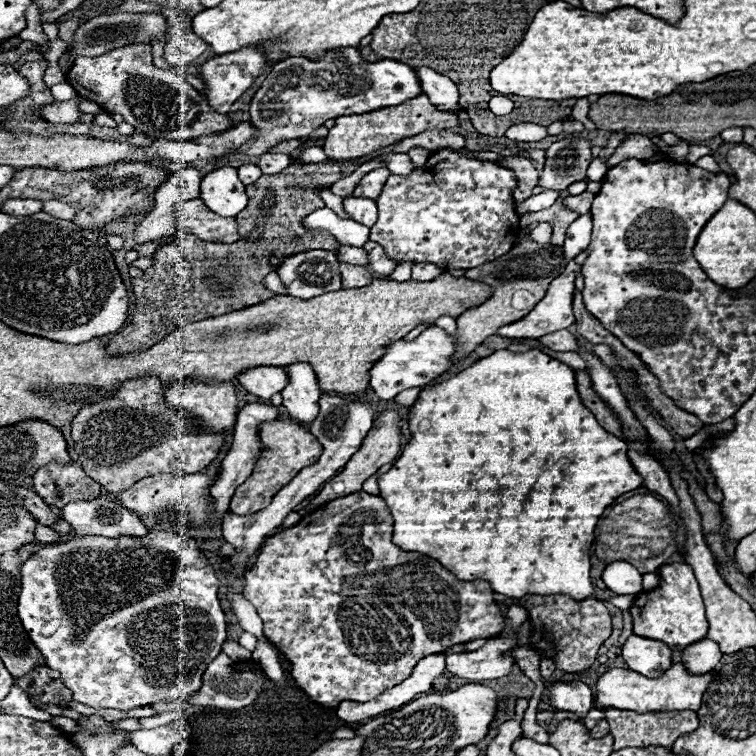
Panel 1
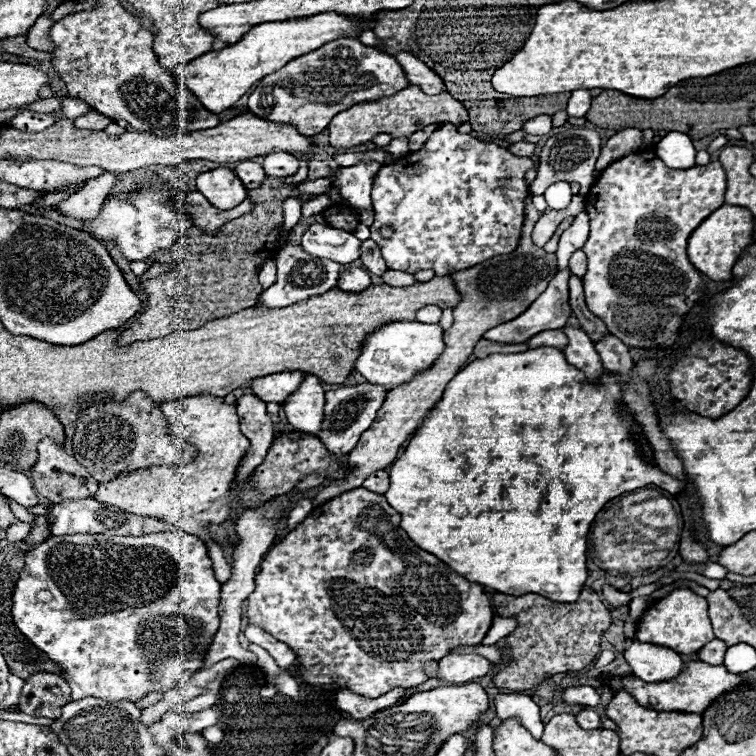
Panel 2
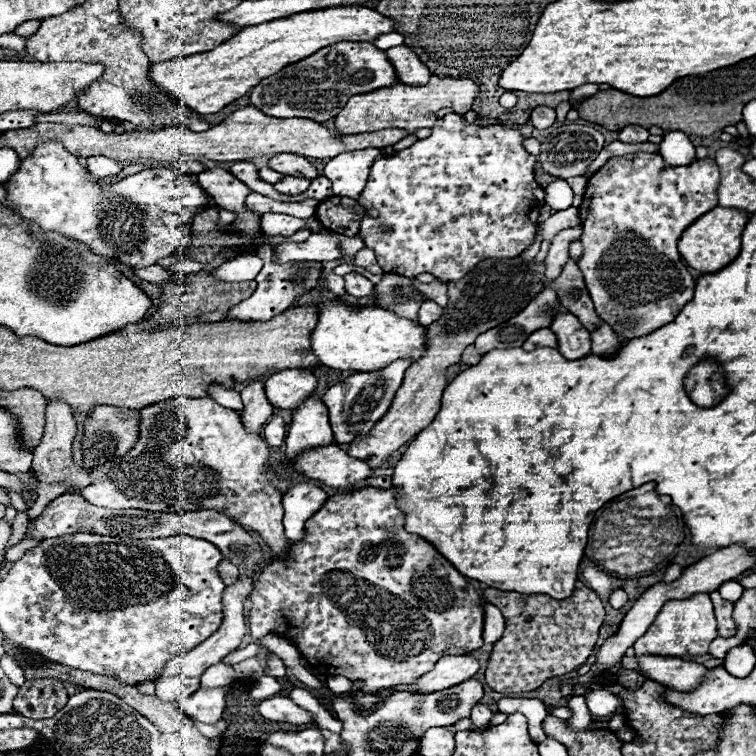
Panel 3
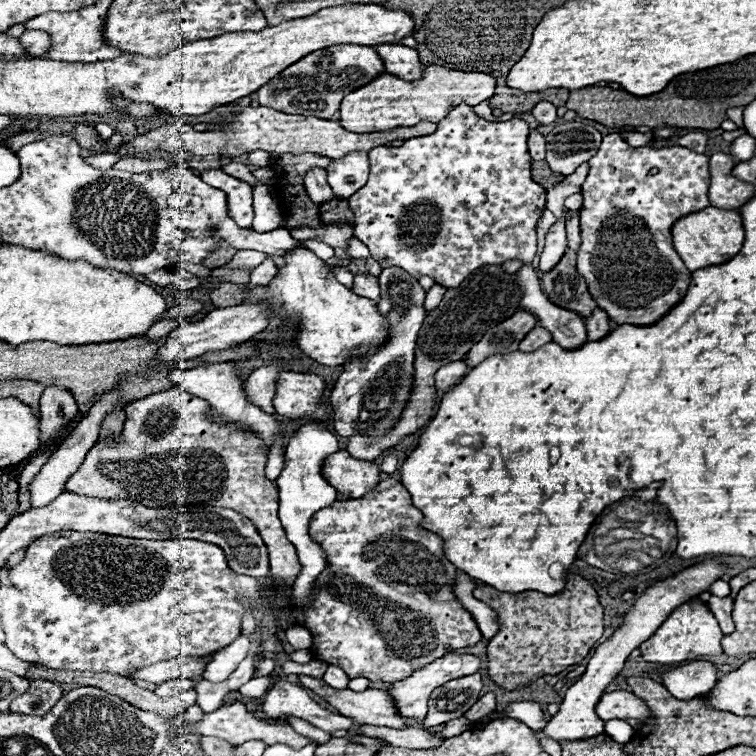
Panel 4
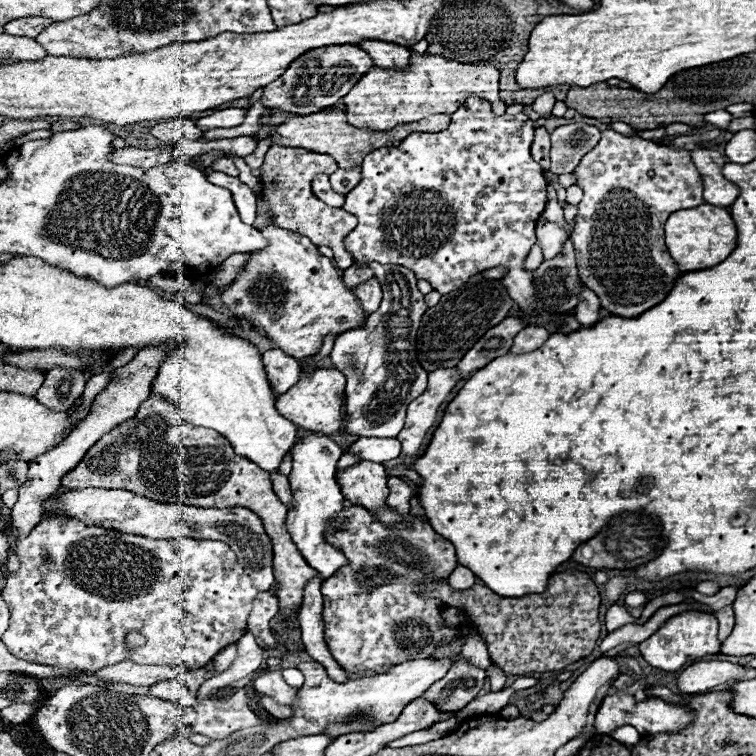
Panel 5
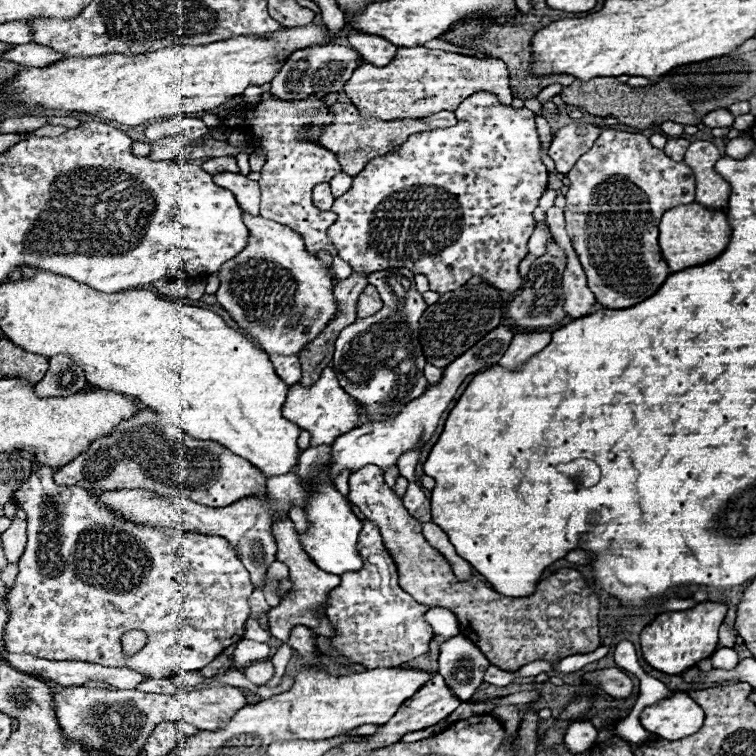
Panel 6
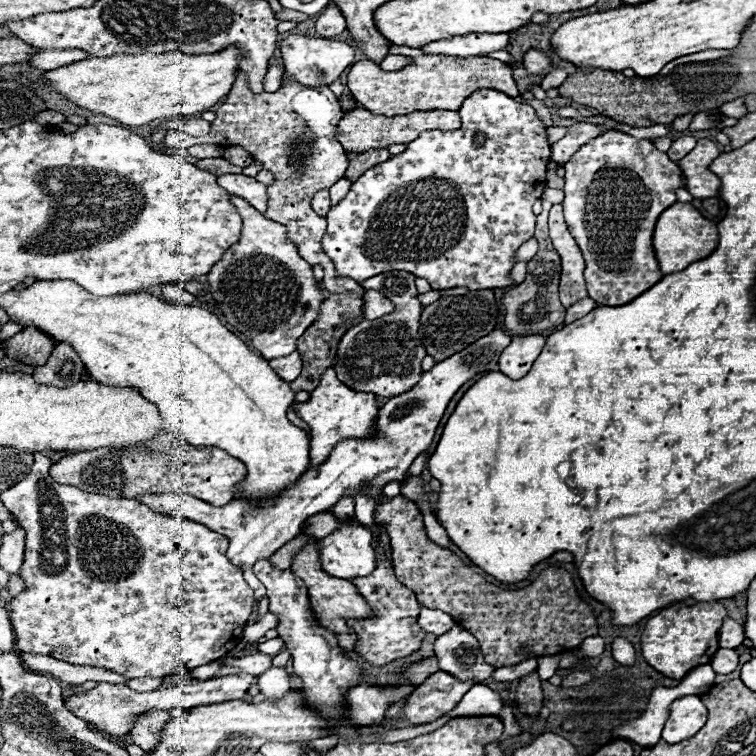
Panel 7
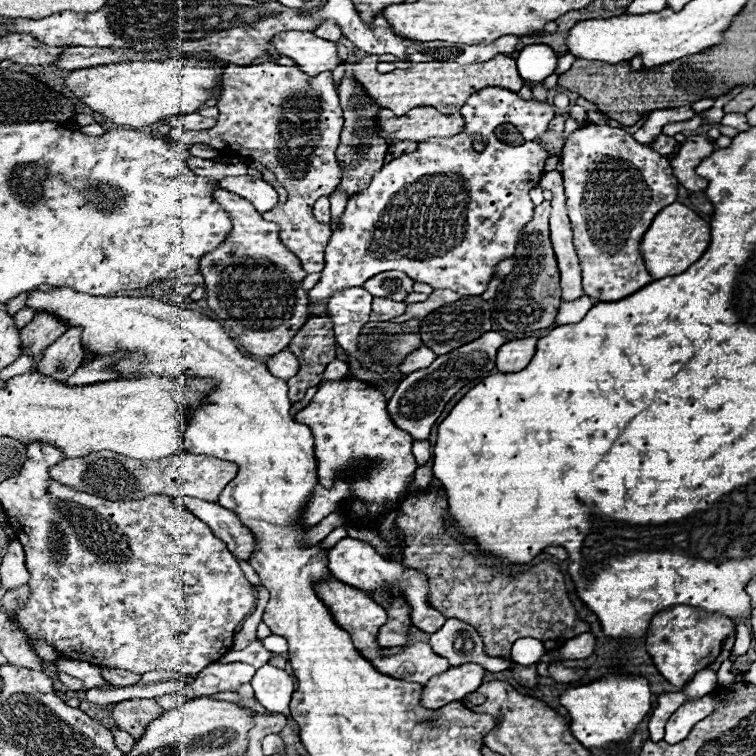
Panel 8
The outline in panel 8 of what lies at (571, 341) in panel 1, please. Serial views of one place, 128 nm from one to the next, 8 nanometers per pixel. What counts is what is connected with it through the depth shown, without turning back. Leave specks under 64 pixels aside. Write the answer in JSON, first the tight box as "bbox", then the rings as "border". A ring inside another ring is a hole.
{"bbox":[496,338,538,372],"border":[[[522,338],[522,340],[510,340],[498,350],[496,366],[500,372],[520,372],[530,363],[536,352],[538,338]]]}

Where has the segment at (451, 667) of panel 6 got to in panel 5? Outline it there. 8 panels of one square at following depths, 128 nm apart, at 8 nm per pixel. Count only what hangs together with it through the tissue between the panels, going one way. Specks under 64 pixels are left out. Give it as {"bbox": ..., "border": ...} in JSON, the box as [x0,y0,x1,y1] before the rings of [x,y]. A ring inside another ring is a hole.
{"bbox":[426,660,484,714],"border":[[[458,660],[442,680],[428,688],[426,700],[436,704],[444,714],[458,712],[478,696],[484,686],[484,678],[484,670],[468,664],[466,660]]]}

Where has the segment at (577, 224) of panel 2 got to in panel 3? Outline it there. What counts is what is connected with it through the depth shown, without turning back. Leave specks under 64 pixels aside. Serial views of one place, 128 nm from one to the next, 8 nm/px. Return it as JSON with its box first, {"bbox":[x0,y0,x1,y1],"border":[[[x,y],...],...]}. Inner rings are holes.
{"bbox":[546,225,582,280],"border":[[[581,225],[574,229],[564,229],[558,232],[550,245],[550,252],[546,256],[546,276],[550,280],[558,278],[562,272],[562,264],[568,260],[568,246],[574,240],[580,240],[582,235]]]}

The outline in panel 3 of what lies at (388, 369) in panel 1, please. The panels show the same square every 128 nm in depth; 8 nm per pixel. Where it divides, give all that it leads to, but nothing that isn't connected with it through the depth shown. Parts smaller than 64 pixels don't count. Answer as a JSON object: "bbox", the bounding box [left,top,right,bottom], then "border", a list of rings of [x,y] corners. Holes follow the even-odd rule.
{"bbox":[312,294,426,372],"border":[[[326,294],[318,300],[320,318],[312,332],[312,350],[316,358],[336,370],[354,370],[354,372],[376,372],[378,368],[386,368],[394,360],[402,360],[402,356],[410,356],[410,360],[418,360],[422,352],[426,352],[426,328],[418,322],[402,318],[384,308],[356,308],[344,300],[336,300],[336,296]]]}

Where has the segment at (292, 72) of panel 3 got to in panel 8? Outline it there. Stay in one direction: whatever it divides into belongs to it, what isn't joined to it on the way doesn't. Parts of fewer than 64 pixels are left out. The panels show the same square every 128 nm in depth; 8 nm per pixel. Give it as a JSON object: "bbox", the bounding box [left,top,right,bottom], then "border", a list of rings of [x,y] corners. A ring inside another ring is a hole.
{"bbox":[272,32,344,76],"border":[[[280,32],[272,38],[274,48],[296,62],[308,76],[332,72],[344,60],[338,60],[336,42],[322,40],[312,32]]]}

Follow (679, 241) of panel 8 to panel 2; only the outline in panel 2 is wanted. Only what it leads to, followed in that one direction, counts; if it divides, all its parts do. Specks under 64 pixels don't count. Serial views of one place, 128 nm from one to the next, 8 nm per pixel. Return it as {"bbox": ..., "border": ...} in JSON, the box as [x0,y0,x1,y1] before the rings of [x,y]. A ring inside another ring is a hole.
{"bbox":[688,204,754,282],"border":[[[724,204],[716,212],[712,212],[690,236],[688,240],[688,258],[690,262],[706,274],[710,280],[728,282],[732,280],[732,268],[746,252],[746,248],[754,242],[754,216],[750,210],[742,206]]]}

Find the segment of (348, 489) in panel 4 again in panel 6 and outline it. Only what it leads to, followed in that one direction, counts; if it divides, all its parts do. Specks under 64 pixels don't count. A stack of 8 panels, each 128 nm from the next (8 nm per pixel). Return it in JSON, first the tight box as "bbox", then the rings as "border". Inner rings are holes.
{"bbox":[348,466,600,672],"border":[[[366,466],[352,472],[348,488],[348,500],[380,528],[386,548],[398,566],[400,586],[420,604],[452,610],[458,616],[462,634],[472,640],[494,666],[506,672],[518,672],[534,660],[558,664],[566,656],[590,654],[600,646],[600,602],[578,570],[562,568],[554,572],[552,576],[540,580],[538,590],[526,598],[502,596],[478,578],[458,582],[444,556],[422,536],[422,524],[406,512],[402,500],[386,486],[384,472],[380,468]]]}

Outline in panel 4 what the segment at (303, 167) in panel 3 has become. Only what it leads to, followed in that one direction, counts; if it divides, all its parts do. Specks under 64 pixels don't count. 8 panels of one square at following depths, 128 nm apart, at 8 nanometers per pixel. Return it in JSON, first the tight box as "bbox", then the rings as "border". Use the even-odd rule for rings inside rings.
{"bbox":[304,168,334,204],"border":[[[310,168],[310,172],[306,172],[304,188],[306,188],[306,194],[310,194],[310,198],[316,204],[322,204],[322,202],[328,202],[334,198],[334,194],[326,182],[326,170],[324,168]]]}

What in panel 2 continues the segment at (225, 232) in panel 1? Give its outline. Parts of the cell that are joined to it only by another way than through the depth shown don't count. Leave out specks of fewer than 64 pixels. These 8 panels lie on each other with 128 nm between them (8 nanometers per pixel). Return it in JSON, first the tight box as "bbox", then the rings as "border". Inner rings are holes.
{"bbox":[184,192,254,234],"border":[[[192,192],[192,194],[188,194],[186,200],[184,200],[184,210],[186,210],[186,214],[190,216],[192,224],[198,226],[204,234],[216,234],[216,232],[220,232],[220,228],[222,228],[226,222],[230,222],[230,220],[234,220],[234,218],[250,212],[252,208],[254,208],[254,206],[250,204],[250,200],[244,200],[238,208],[218,210],[218,208],[214,208],[200,192]]]}

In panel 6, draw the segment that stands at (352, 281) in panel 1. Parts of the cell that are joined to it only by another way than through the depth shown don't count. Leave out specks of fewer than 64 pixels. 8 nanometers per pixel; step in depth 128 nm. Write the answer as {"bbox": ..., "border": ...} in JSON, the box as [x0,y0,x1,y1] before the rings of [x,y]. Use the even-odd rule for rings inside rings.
{"bbox":[358,286,382,318],"border":[[[366,286],[362,296],[358,298],[358,318],[368,318],[372,314],[376,314],[382,308],[382,300],[376,292],[376,288]]]}

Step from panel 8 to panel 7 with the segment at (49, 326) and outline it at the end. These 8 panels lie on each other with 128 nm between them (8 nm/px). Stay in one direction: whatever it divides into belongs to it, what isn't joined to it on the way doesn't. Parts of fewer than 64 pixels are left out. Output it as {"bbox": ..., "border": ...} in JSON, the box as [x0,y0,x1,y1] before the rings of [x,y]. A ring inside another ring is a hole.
{"bbox":[6,328,54,368],"border":[[[26,328],[6,340],[6,358],[36,368],[48,360],[52,348],[54,342],[50,336],[36,328]]]}

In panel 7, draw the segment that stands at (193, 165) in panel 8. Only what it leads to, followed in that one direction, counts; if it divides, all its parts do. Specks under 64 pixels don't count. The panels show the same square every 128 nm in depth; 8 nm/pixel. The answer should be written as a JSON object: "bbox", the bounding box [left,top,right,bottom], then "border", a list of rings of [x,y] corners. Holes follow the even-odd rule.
{"bbox":[196,158,242,176],"border":[[[204,158],[204,160],[198,160],[196,166],[200,170],[206,170],[206,172],[214,174],[214,176],[222,176],[222,174],[242,174],[242,168],[230,164],[224,158]]]}

